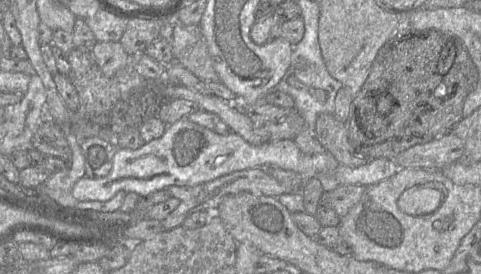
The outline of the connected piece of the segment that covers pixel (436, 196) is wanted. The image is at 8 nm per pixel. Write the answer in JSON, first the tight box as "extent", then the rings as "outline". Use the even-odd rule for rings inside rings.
{"extent":[398,187,443,216],"outline":[[[412,187],[401,194],[398,207],[406,214],[420,216],[434,212],[443,199],[443,192],[436,187]]]}

